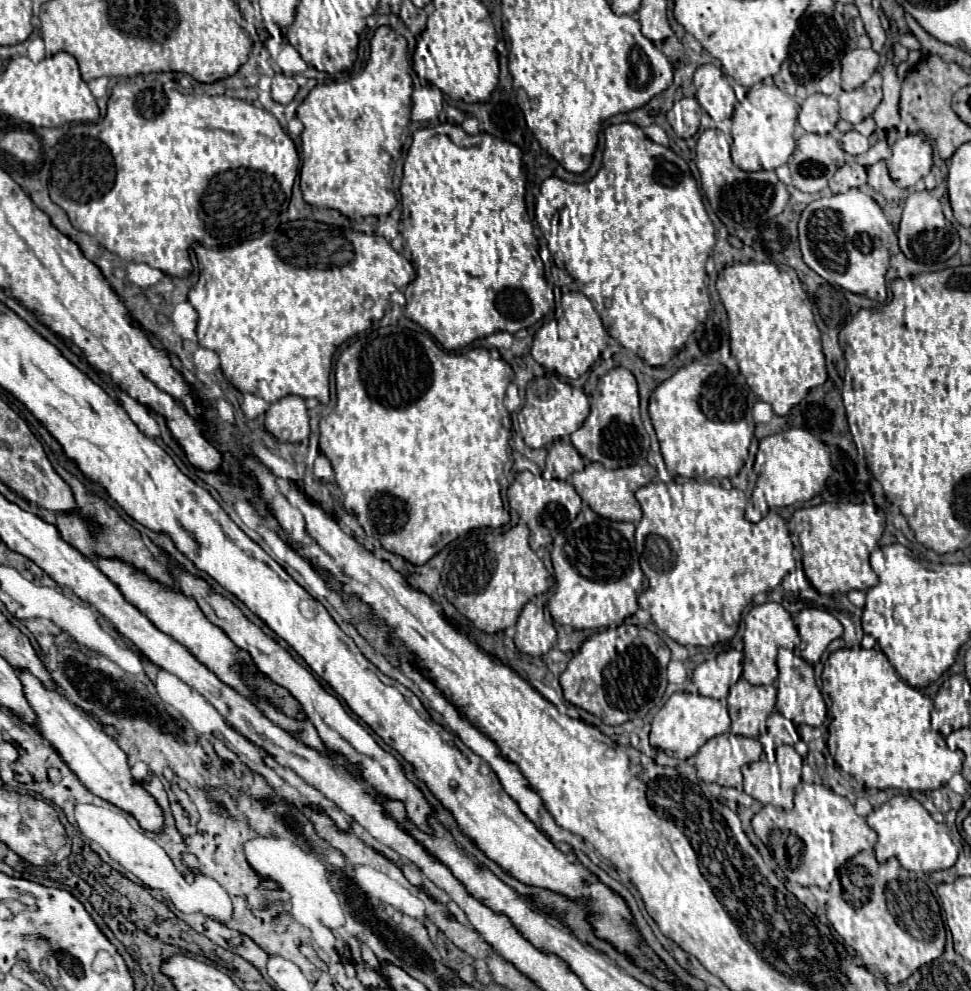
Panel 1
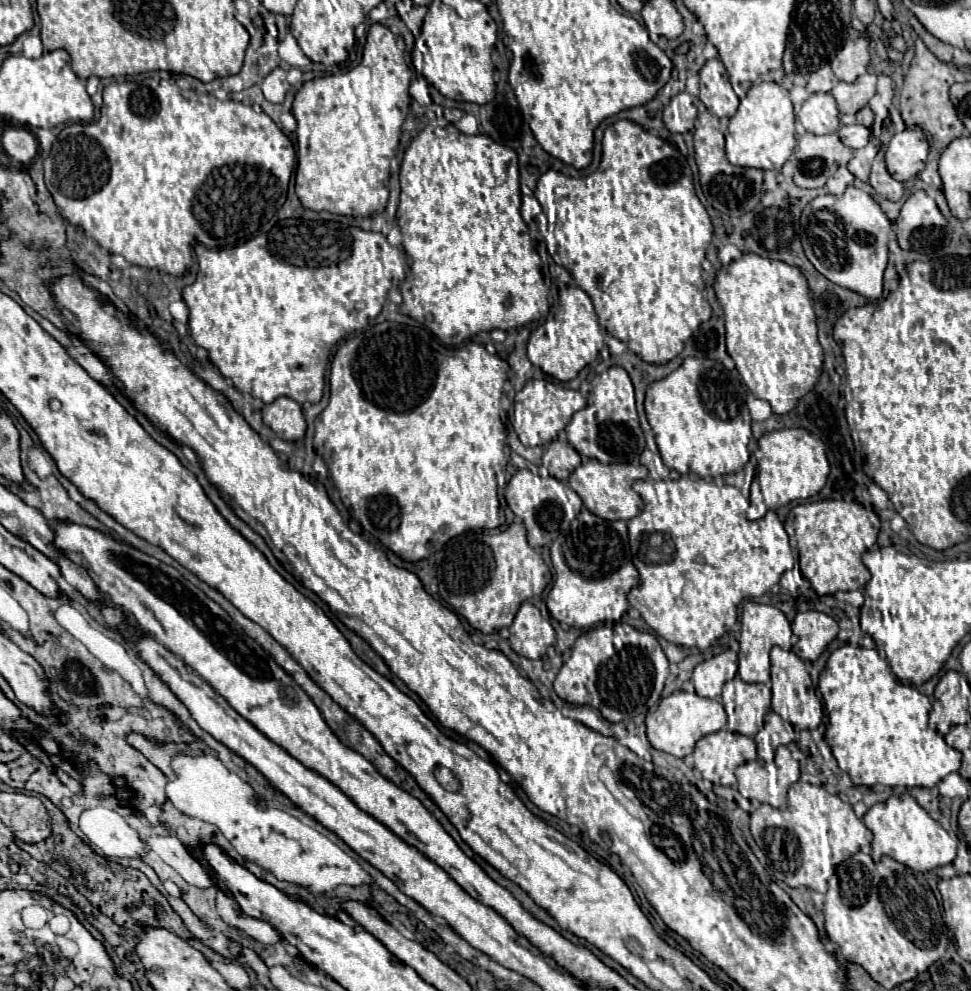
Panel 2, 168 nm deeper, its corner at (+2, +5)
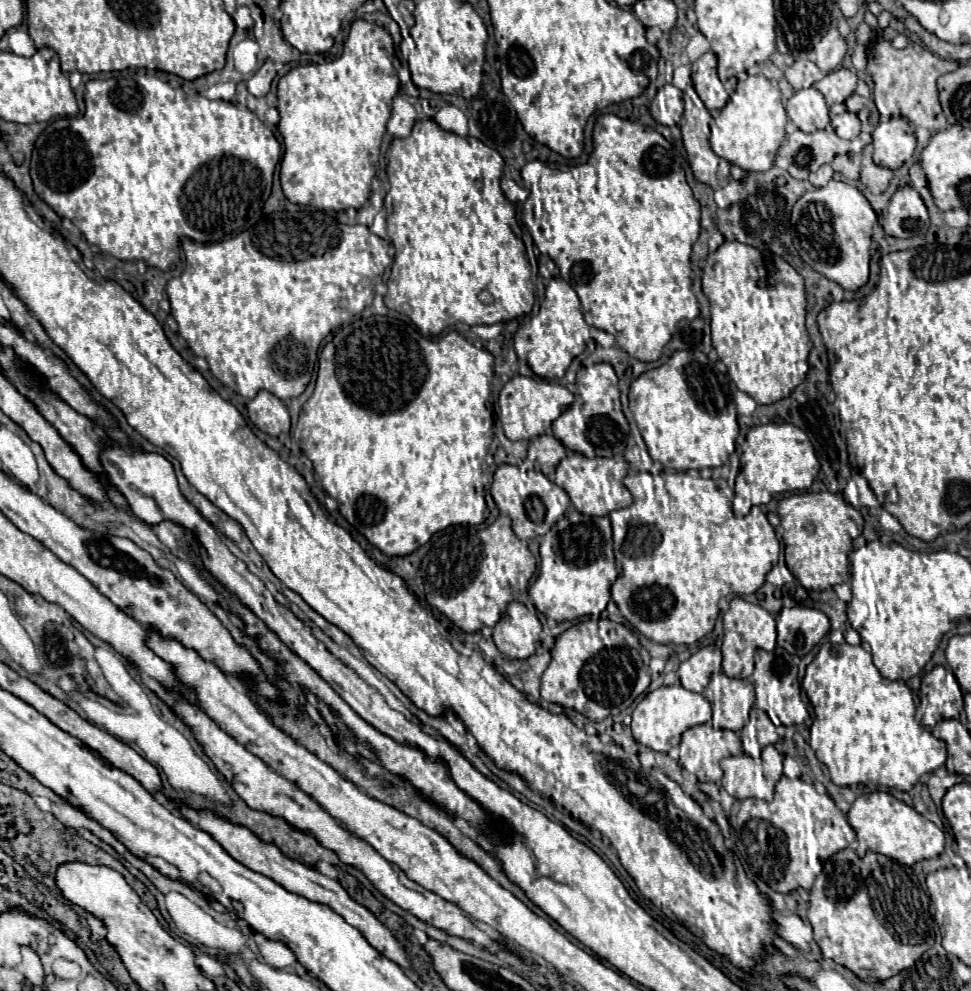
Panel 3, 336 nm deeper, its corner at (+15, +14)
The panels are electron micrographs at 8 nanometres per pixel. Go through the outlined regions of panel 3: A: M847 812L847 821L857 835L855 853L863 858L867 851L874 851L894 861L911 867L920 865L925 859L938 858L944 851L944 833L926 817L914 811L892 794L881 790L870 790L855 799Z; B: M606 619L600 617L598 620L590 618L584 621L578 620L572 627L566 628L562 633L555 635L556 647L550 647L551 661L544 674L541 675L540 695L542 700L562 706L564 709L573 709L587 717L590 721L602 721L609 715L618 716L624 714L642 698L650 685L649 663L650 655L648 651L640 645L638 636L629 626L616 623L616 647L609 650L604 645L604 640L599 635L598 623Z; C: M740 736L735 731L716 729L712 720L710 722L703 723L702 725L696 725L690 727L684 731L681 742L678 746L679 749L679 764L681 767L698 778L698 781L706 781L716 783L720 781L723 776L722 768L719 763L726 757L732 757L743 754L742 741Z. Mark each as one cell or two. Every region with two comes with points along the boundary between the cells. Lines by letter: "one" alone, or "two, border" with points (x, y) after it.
A: one
B: one
C: one

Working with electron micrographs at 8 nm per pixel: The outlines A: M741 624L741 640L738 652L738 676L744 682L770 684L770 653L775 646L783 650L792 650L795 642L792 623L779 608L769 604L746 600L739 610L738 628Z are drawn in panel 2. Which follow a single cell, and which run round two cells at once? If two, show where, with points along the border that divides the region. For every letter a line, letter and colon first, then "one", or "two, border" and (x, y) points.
A: one

